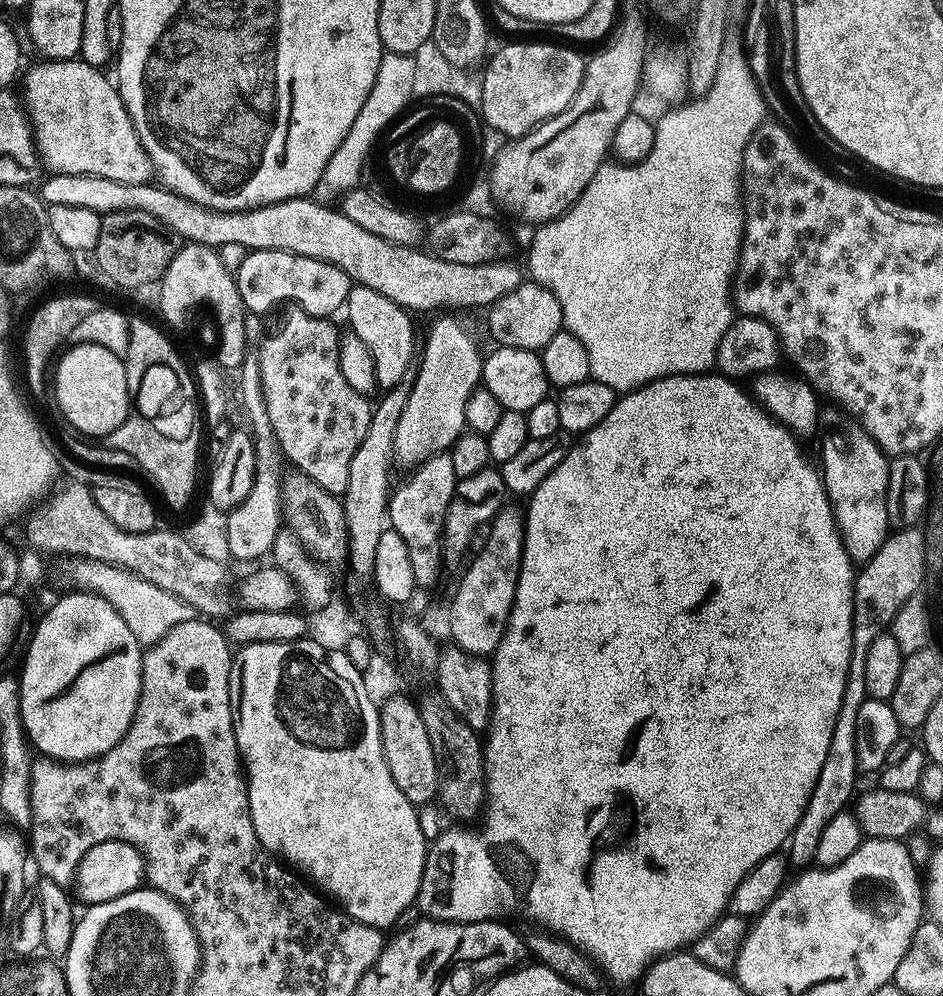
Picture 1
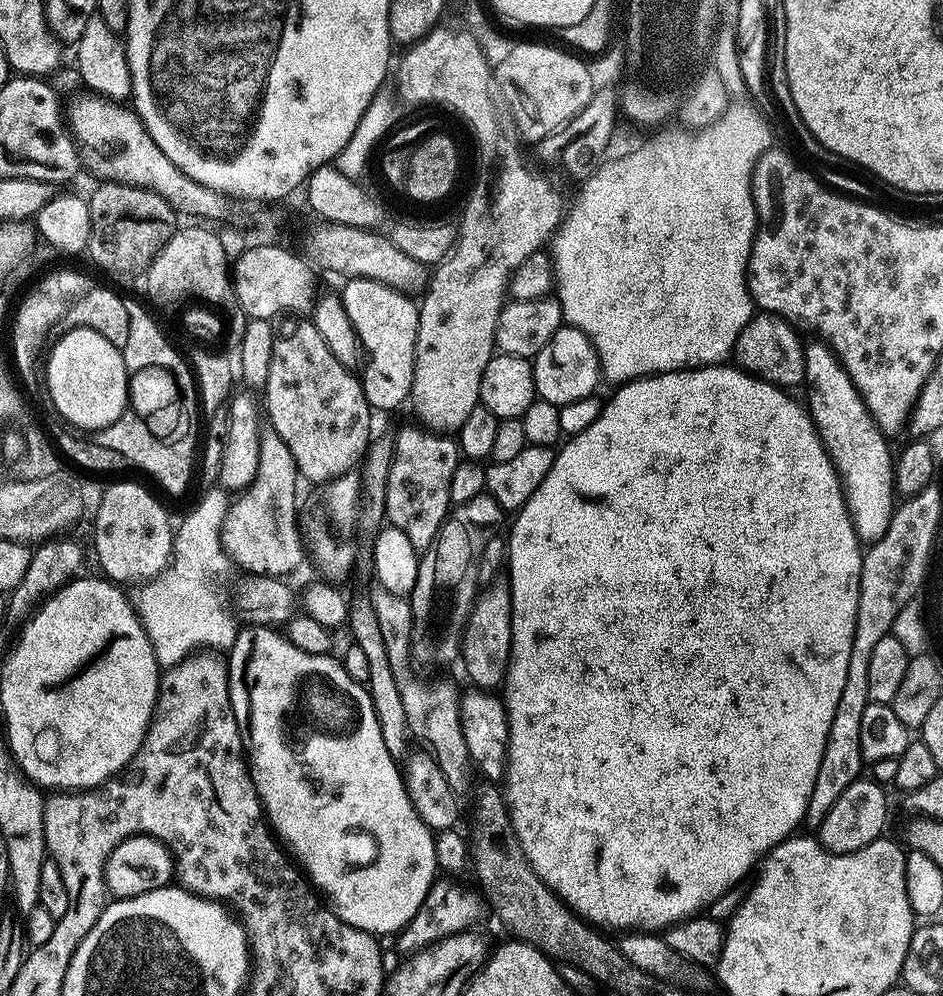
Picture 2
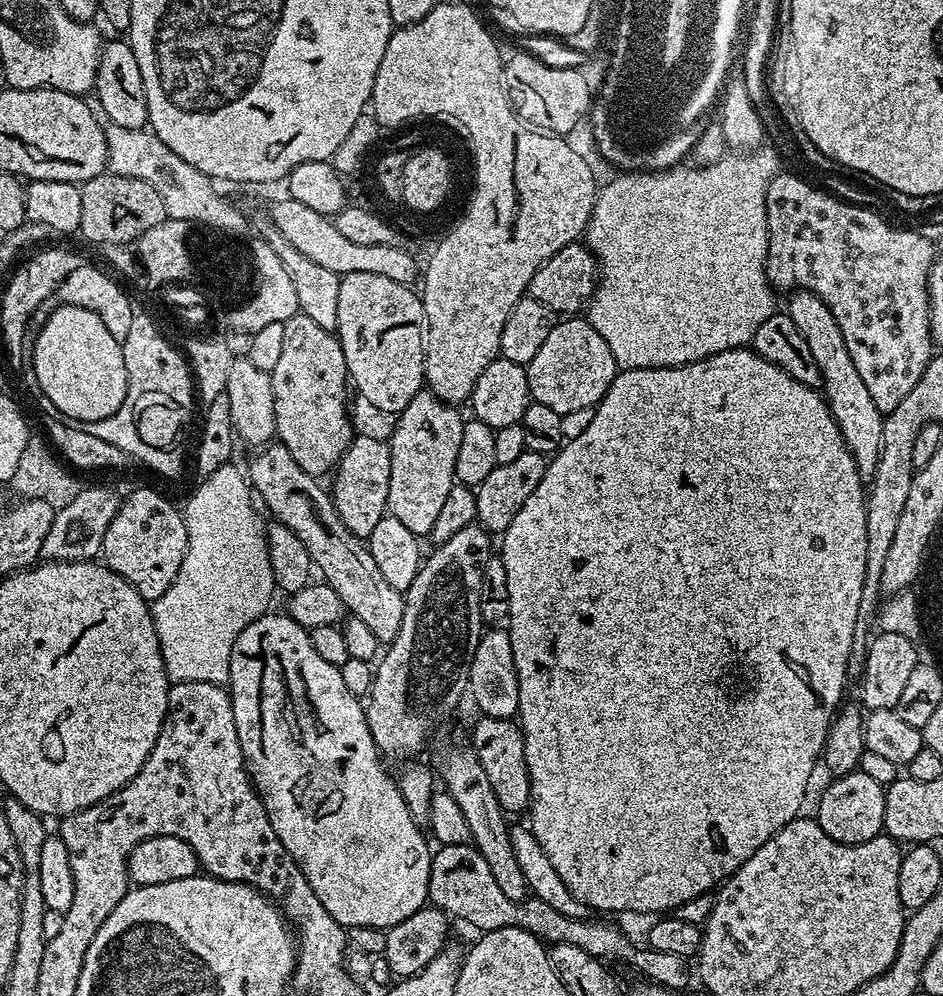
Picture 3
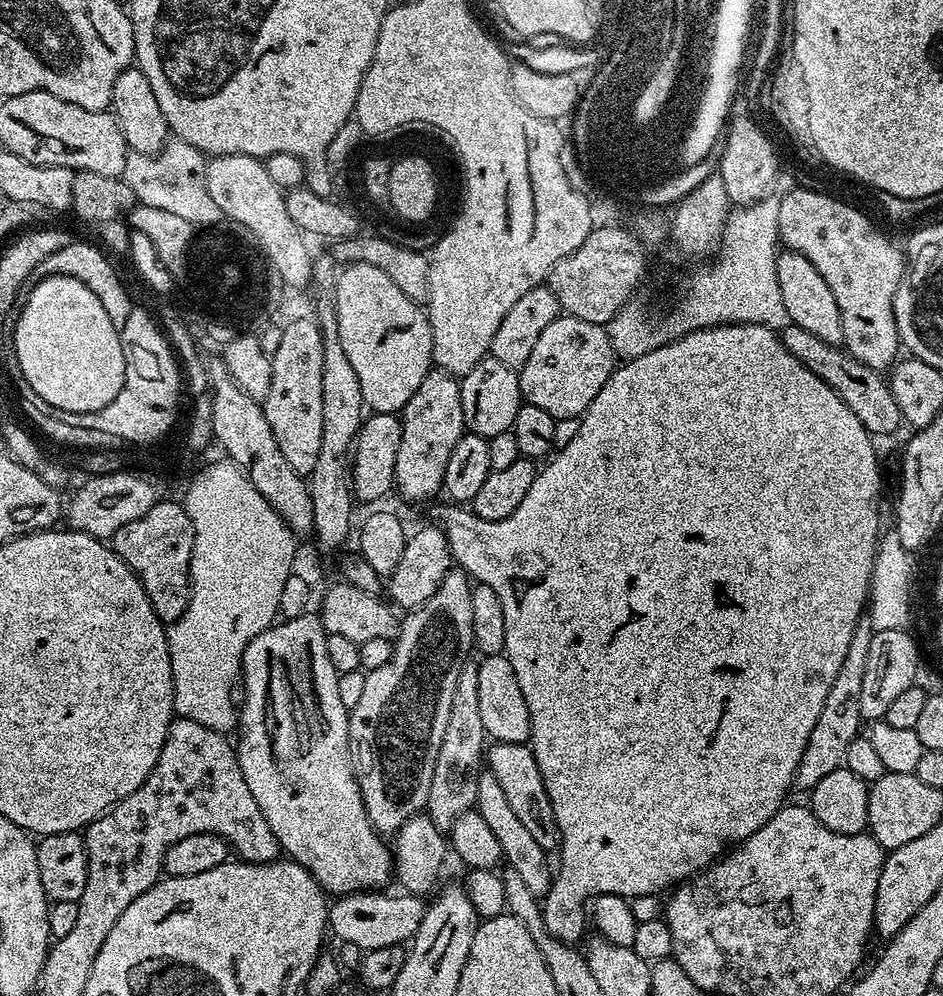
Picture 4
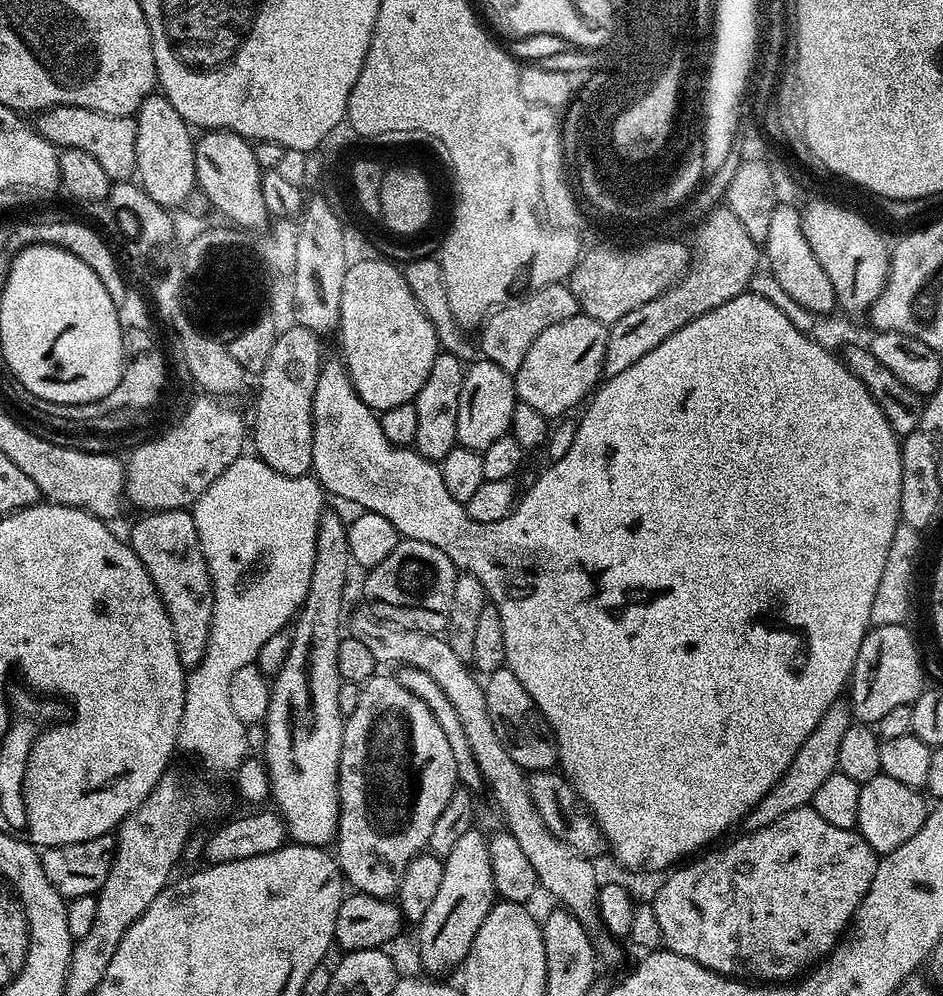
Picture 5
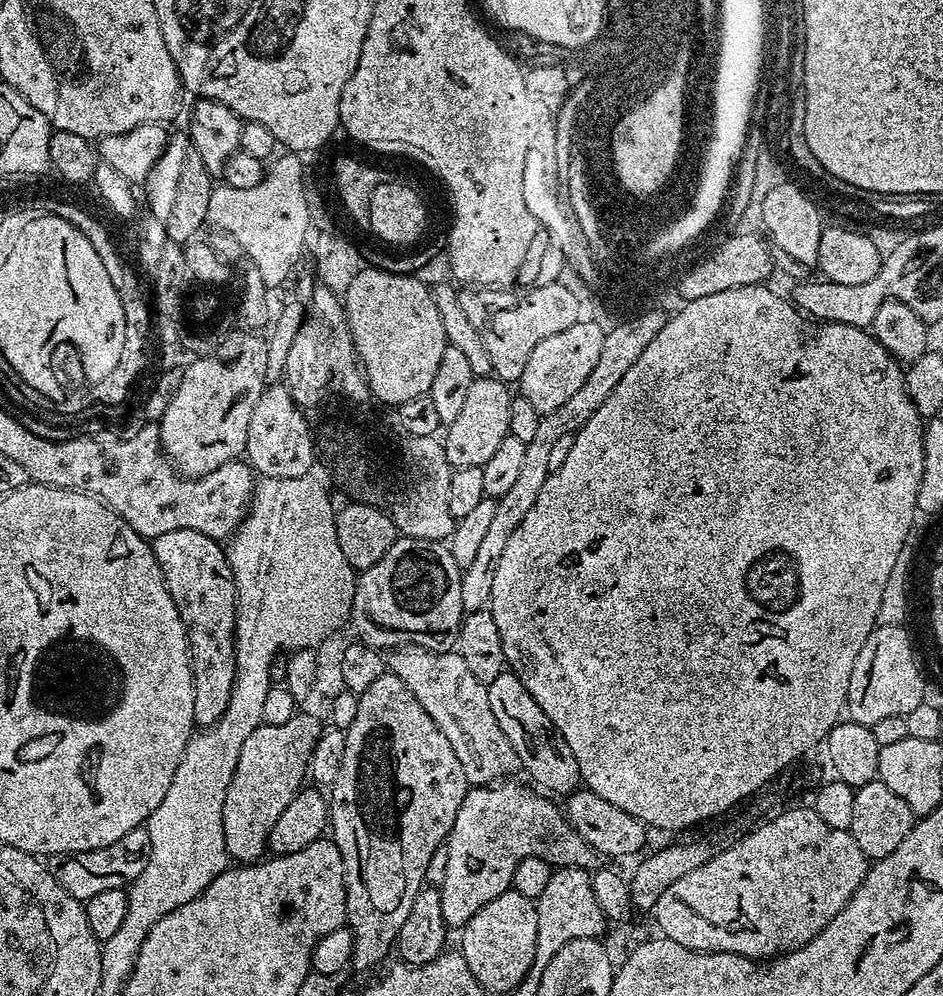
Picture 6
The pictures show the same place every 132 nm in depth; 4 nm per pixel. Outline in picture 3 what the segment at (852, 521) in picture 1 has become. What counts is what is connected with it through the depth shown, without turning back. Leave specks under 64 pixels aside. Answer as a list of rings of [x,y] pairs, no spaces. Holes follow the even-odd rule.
[[[796,290],[789,296],[792,297],[788,300],[786,311],[794,326],[798,326],[798,334],[806,338],[810,354],[814,354],[814,362],[820,371],[824,403],[836,419],[838,430],[861,477],[870,478],[878,466],[885,413],[880,412],[878,406],[874,406],[874,398],[870,398],[866,382],[862,382],[858,370],[854,367],[854,358],[850,358],[850,350],[846,350],[846,338],[842,338],[842,330],[838,330],[838,322],[834,322],[834,314],[830,314],[828,305],[823,304],[812,292]]]

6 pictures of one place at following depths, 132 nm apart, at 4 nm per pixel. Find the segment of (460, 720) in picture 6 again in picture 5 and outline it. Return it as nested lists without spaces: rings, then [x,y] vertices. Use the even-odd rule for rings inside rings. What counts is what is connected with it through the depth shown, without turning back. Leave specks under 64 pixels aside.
[[[371,611],[356,612],[352,616],[351,635],[364,643],[370,654],[374,654],[377,665],[392,664],[417,667],[434,678],[442,688],[446,698],[457,710],[462,727],[469,739],[473,759],[481,771],[483,787],[492,795],[498,811],[504,815],[506,831],[518,838],[518,846],[526,853],[530,866],[534,866],[537,885],[544,888],[557,900],[557,905],[563,906],[571,914],[573,921],[590,931],[600,931],[591,937],[592,950],[597,961],[604,964],[616,964],[620,960],[620,948],[615,939],[607,931],[601,930],[602,923],[597,896],[601,885],[596,882],[596,868],[589,857],[584,856],[574,846],[554,838],[550,830],[546,830],[546,822],[542,822],[542,814],[538,814],[538,806],[530,798],[528,776],[523,768],[506,754],[506,746],[498,742],[498,734],[494,734],[494,722],[490,722],[490,714],[486,710],[486,698],[477,673],[454,650],[450,650],[447,639],[443,635],[430,632],[415,632],[409,628],[400,628],[396,624],[377,618]]]

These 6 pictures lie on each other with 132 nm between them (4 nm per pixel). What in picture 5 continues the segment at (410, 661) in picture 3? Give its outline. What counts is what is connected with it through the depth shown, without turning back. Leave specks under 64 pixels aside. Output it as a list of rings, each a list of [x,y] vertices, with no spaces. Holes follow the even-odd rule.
[[[377,674],[360,689],[358,707],[344,722],[340,751],[340,817],[336,827],[334,855],[345,881],[367,896],[392,898],[400,891],[402,874],[415,856],[428,847],[438,814],[458,790],[453,751],[430,707],[422,698],[398,684],[391,675]]]

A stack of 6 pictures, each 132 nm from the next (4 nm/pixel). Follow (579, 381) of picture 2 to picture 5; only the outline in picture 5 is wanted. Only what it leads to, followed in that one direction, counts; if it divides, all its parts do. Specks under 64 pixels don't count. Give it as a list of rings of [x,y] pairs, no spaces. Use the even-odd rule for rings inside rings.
[[[577,314],[574,318],[566,318],[566,322],[554,322],[554,326],[549,326],[547,330],[542,330],[542,334],[538,334],[538,339],[534,341],[534,346],[530,346],[522,366],[518,366],[514,373],[517,401],[526,406],[534,406],[534,410],[549,418],[560,418],[571,413],[568,411],[601,383],[607,341],[608,328],[589,316]]]

